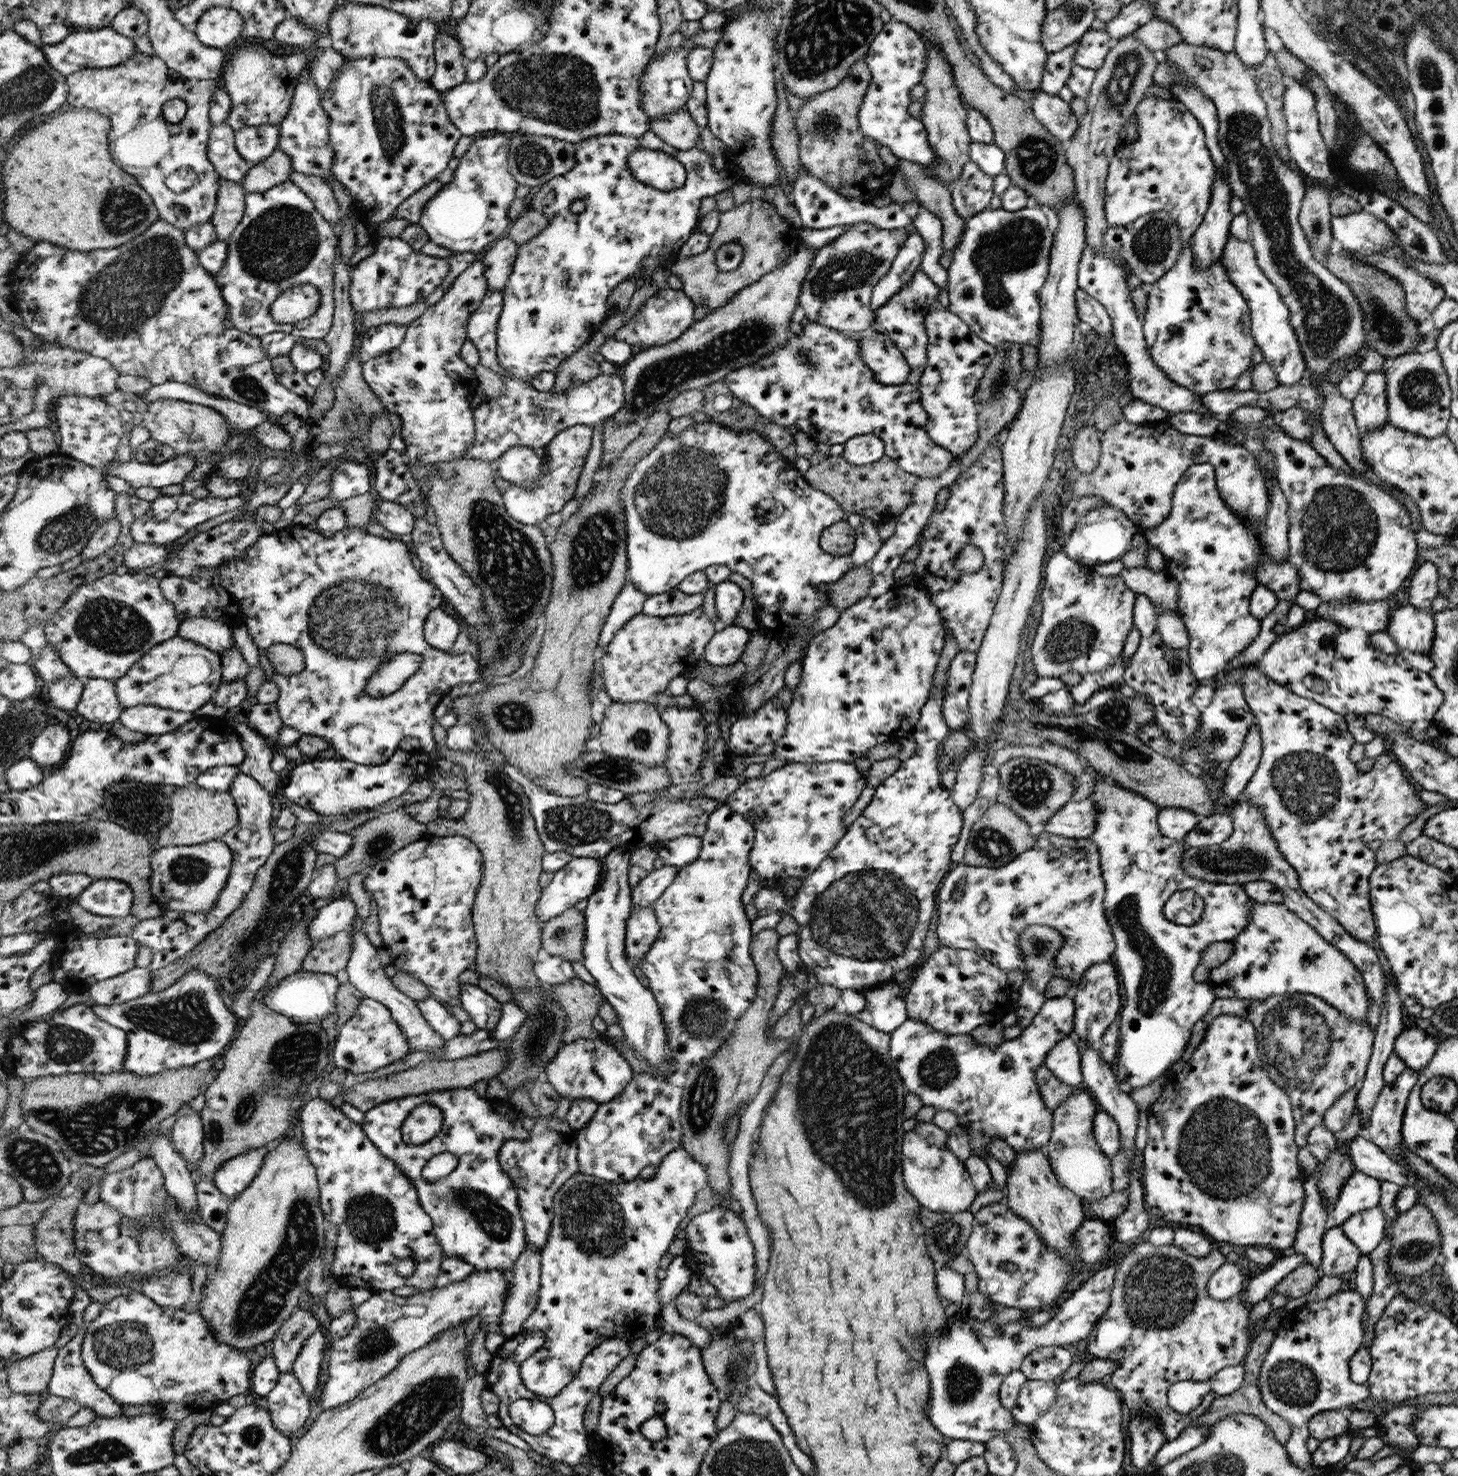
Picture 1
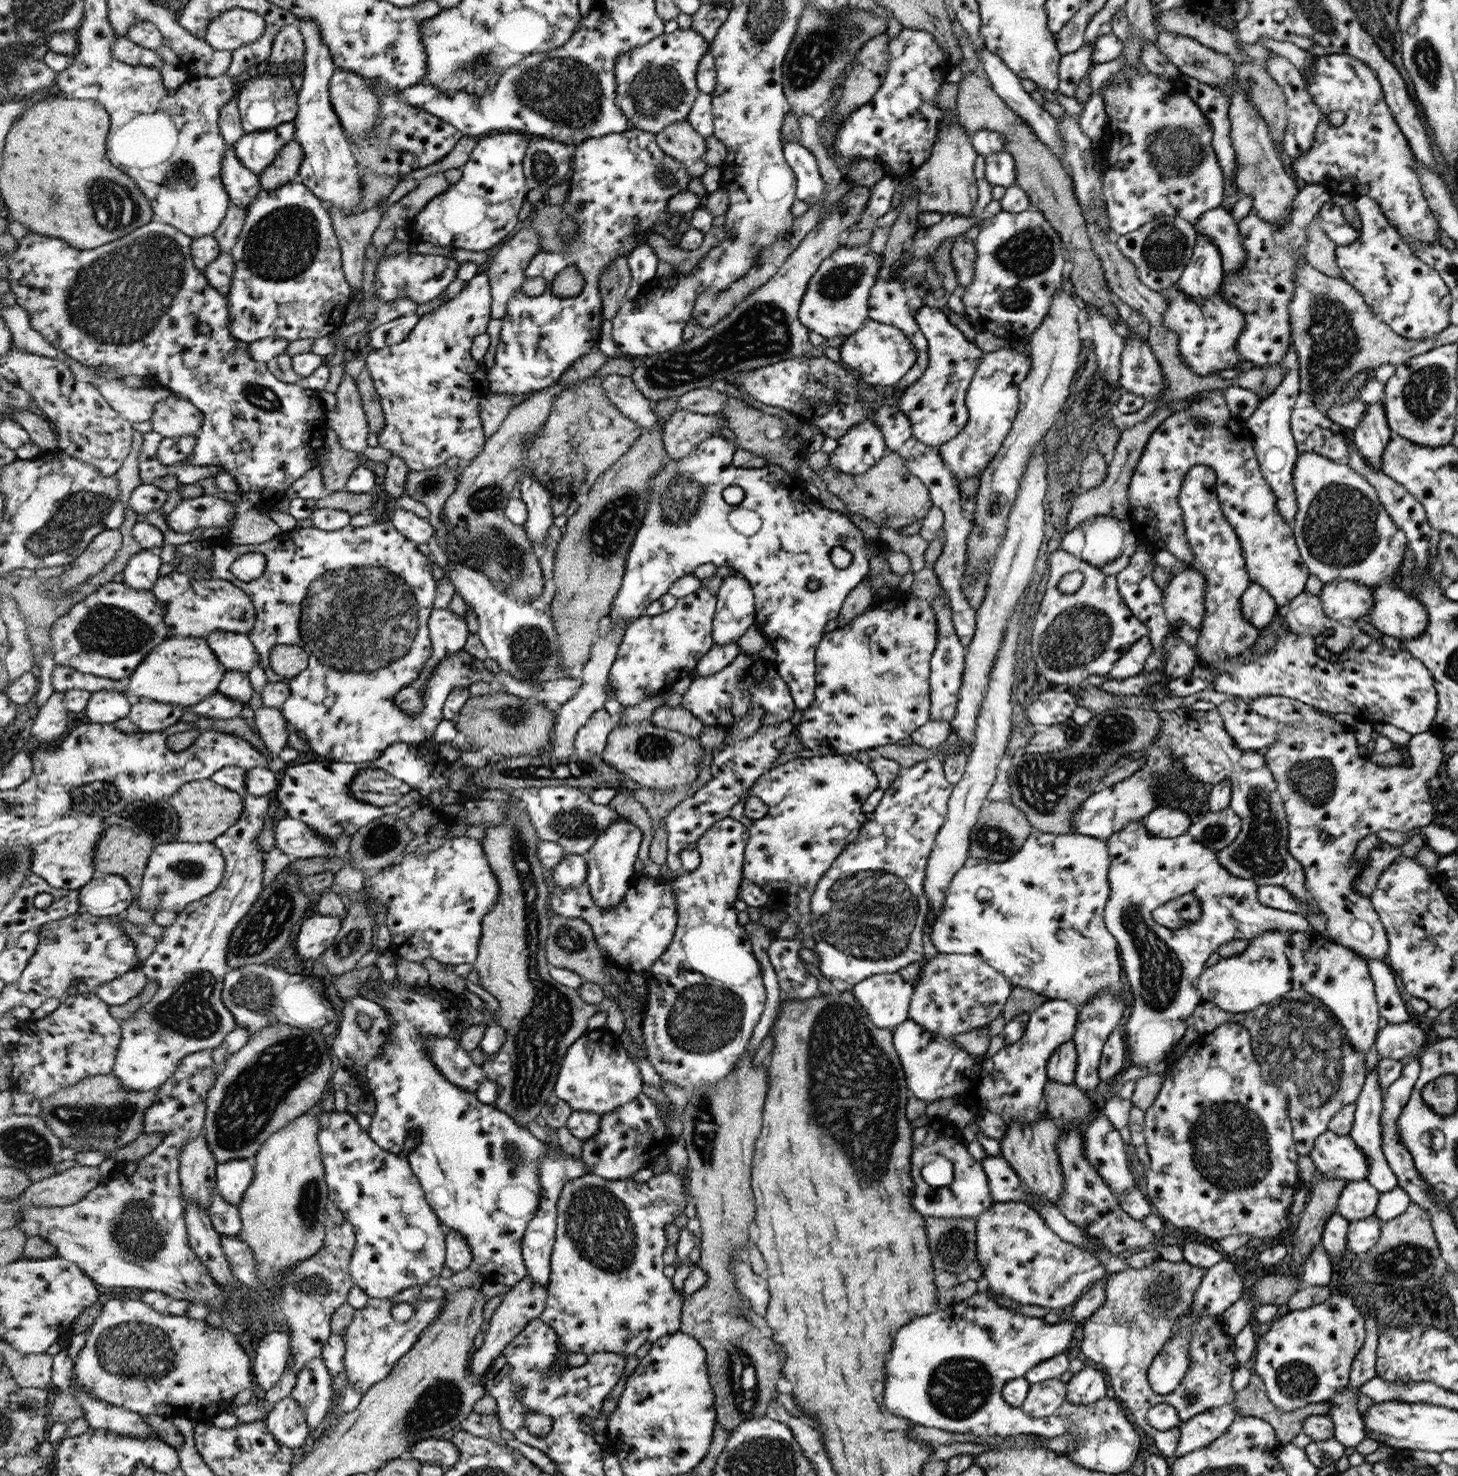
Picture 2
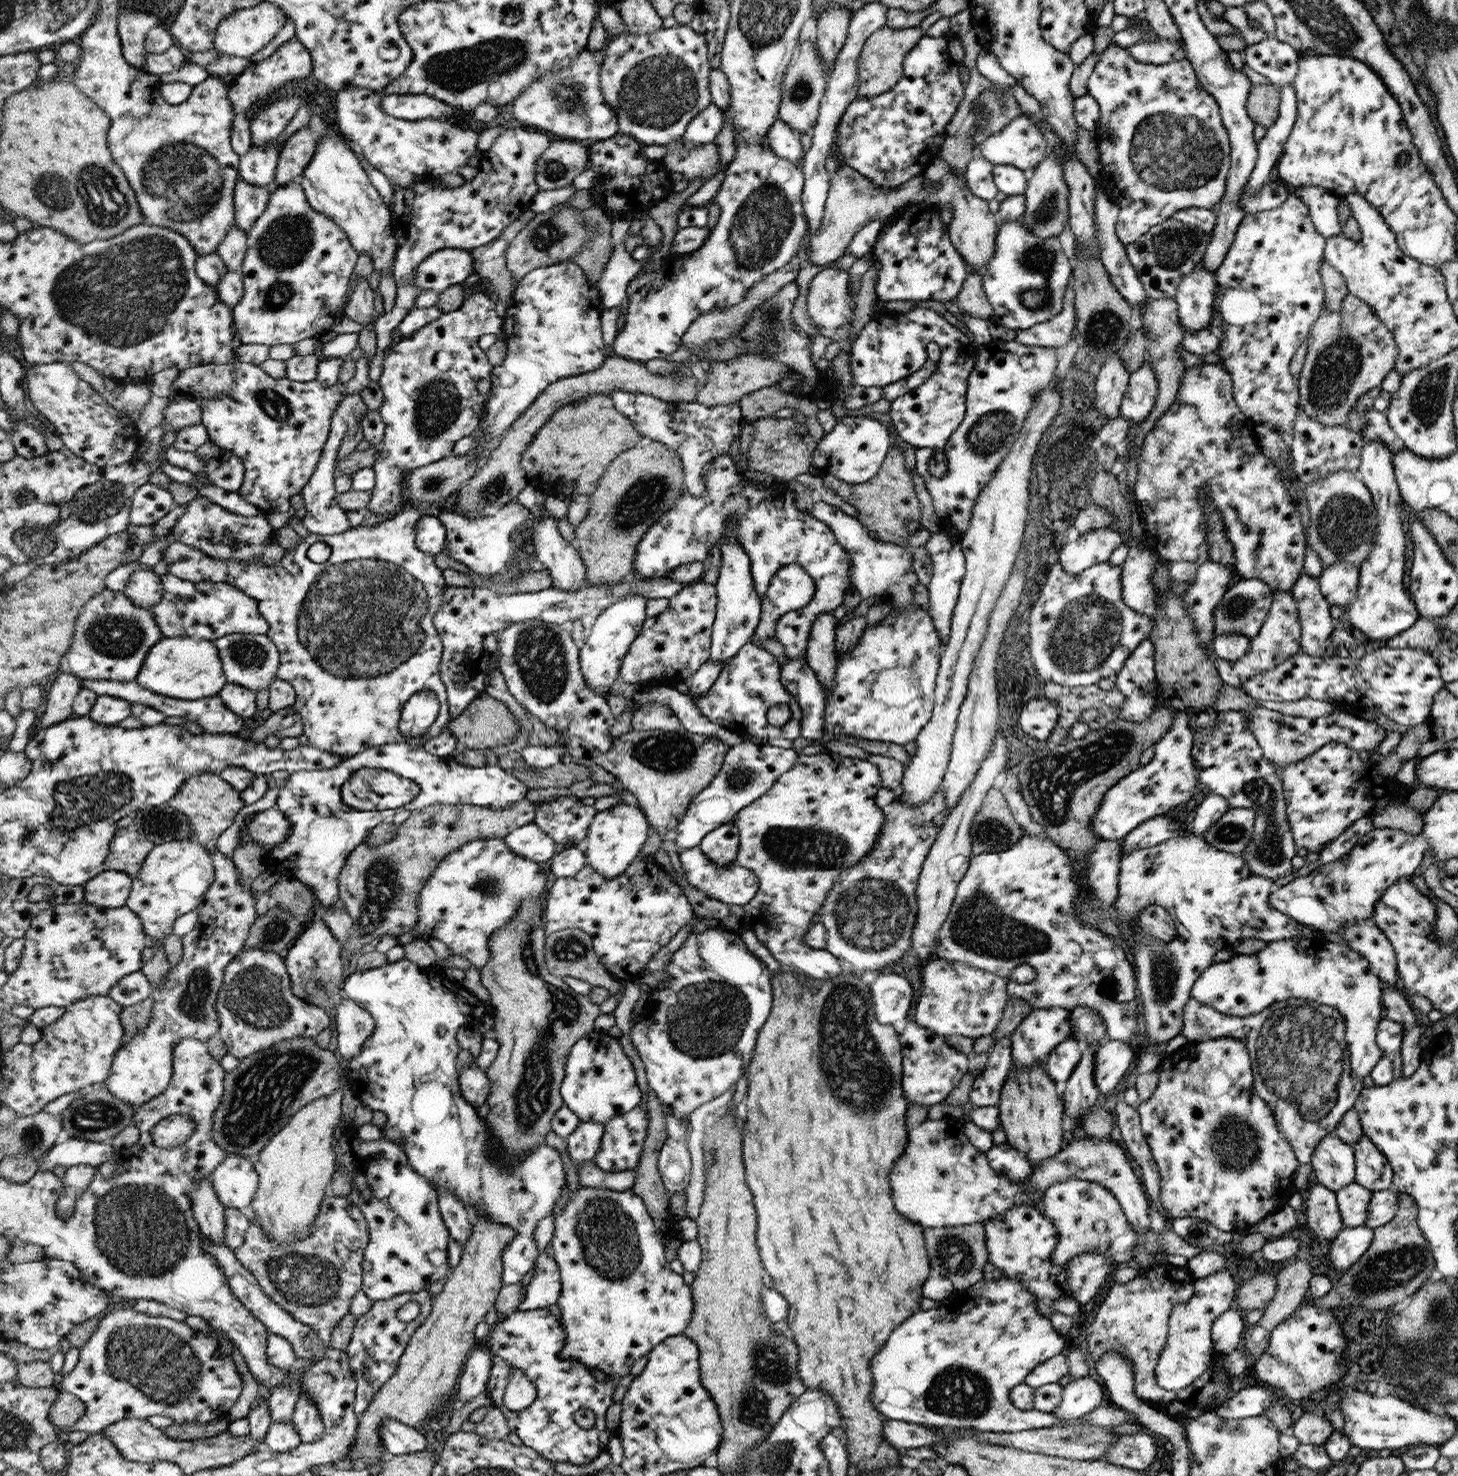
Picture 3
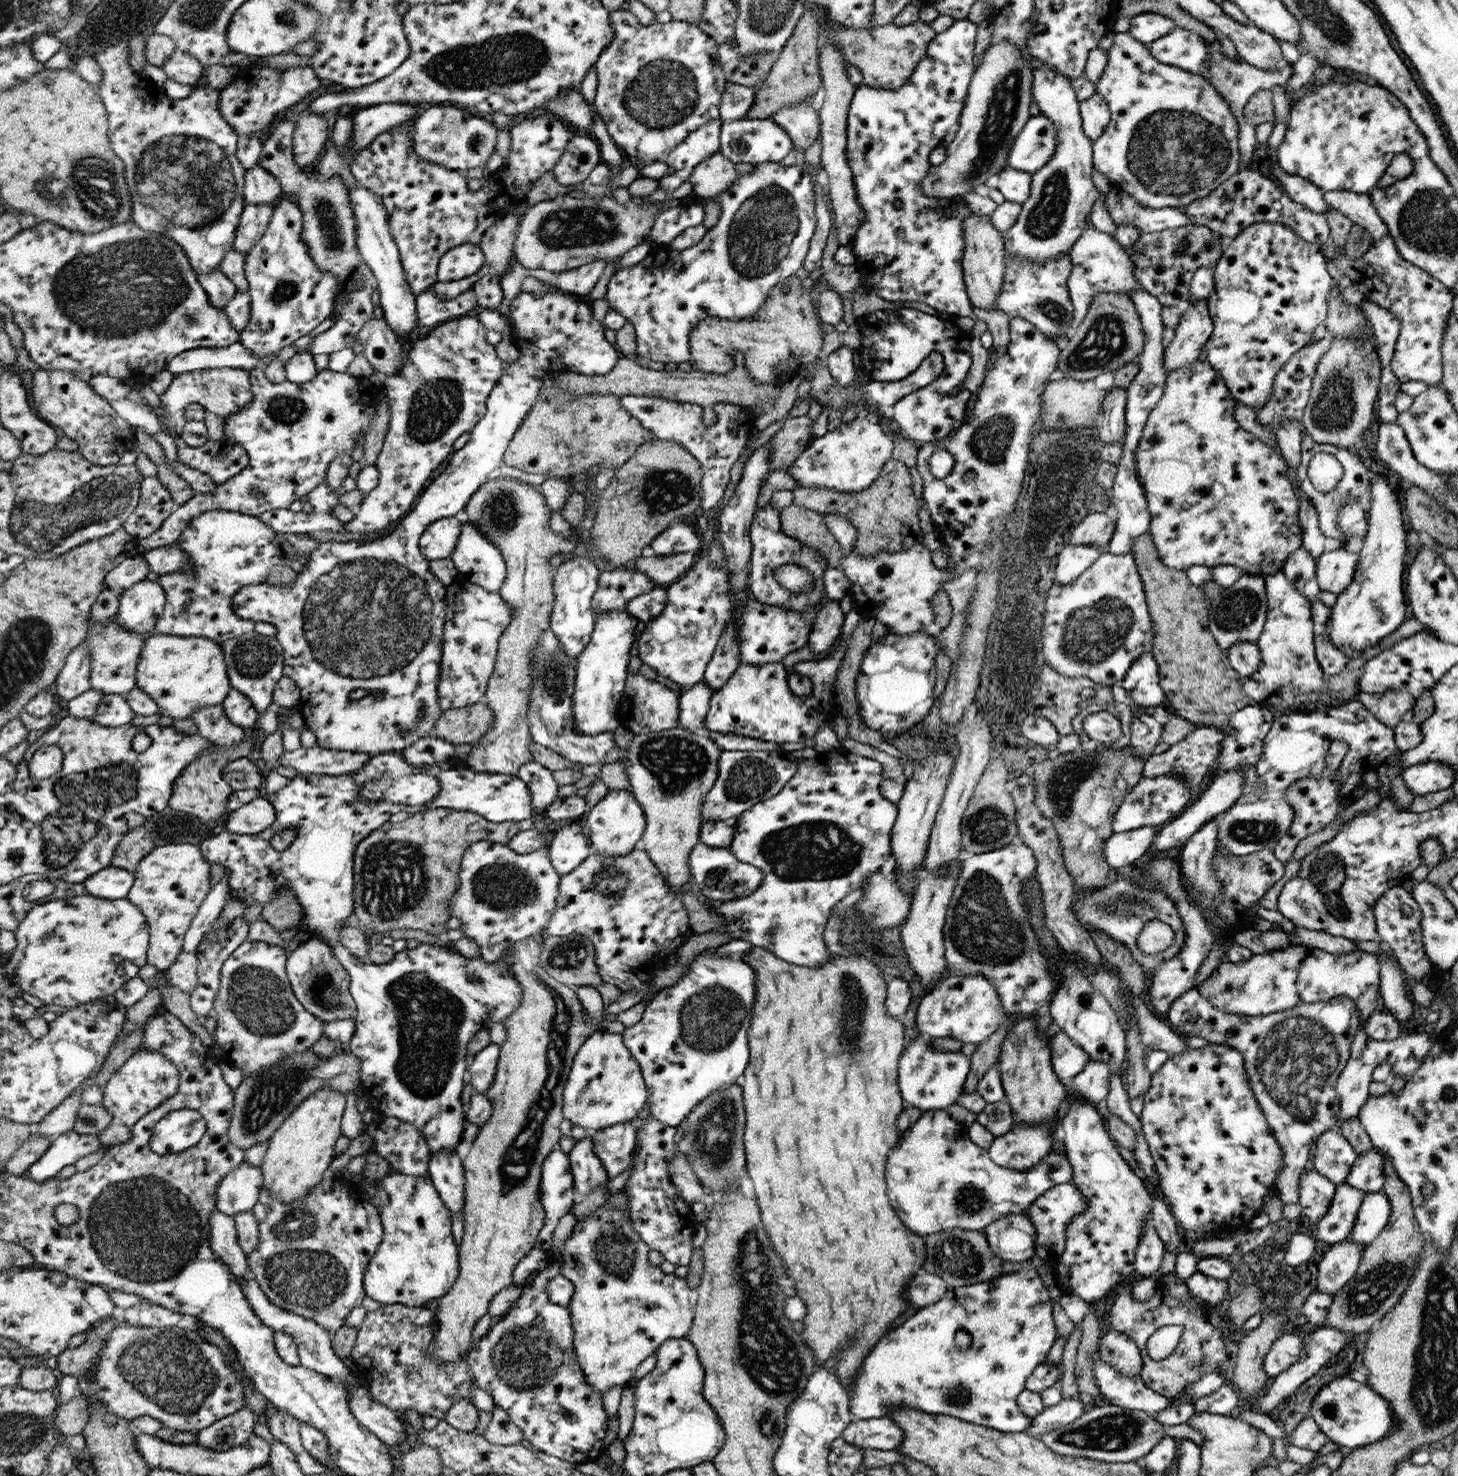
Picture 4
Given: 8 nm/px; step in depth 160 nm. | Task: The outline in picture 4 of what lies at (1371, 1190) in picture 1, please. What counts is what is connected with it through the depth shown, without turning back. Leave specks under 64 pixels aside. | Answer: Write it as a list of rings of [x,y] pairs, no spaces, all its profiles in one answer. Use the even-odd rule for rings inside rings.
[[[1346,1182],[1335,1185],[1335,1193],[1326,1212],[1326,1218],[1322,1218],[1322,1222],[1314,1227],[1311,1236],[1331,1245],[1348,1238],[1356,1224],[1359,1208],[1366,1193]]]

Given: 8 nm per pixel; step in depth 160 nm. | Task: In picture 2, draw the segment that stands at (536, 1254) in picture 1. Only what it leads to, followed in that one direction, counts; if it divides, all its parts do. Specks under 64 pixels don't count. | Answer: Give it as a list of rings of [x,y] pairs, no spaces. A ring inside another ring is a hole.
[[[529,1275],[505,1294],[502,1303],[498,1306],[492,1317],[488,1320],[489,1327],[485,1332],[484,1342],[474,1351],[474,1361],[470,1362],[470,1371],[474,1377],[484,1376],[487,1368],[500,1357],[506,1345],[530,1322],[538,1318],[545,1309],[547,1301],[547,1288],[536,1284]]]

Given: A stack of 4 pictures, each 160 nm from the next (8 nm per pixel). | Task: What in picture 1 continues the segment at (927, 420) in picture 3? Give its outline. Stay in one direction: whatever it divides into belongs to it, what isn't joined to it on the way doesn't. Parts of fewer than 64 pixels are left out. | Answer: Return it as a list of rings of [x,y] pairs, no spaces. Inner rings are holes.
[[[944,308],[928,311],[924,326],[928,338],[928,361],[918,385],[922,407],[929,417],[925,429],[938,446],[946,447],[957,456],[967,452],[978,441],[976,392],[987,366],[997,355],[997,348],[970,330],[957,314]],[[875,330],[872,336],[859,342],[859,350],[877,382],[892,386],[907,382],[912,368],[886,333]]]

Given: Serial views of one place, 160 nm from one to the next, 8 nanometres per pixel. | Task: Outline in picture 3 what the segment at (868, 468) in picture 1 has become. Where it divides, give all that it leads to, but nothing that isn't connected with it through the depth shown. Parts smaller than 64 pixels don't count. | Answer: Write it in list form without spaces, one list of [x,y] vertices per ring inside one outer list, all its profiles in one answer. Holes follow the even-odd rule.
[[[893,446],[877,476],[862,484],[848,484],[832,475],[822,477],[823,485],[856,508],[857,519],[876,541],[906,546],[908,539],[920,528],[920,504],[912,484],[912,476],[904,466],[904,453]]]

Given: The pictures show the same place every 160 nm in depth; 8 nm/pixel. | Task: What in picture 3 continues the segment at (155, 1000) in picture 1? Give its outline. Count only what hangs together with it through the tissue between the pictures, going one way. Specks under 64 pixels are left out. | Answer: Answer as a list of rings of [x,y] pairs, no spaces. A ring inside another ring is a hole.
[[[217,849],[214,852],[214,866],[216,867],[216,881],[213,885],[210,886],[209,892],[206,893],[205,900],[199,906],[203,912],[201,916],[201,921],[198,923],[198,926],[194,929],[194,932],[187,934],[184,936],[185,940],[185,957],[184,960],[180,963],[180,966],[176,966],[176,968],[172,968],[172,974],[170,974],[170,982],[164,986],[164,988],[156,988],[156,992],[154,992],[154,996],[156,996],[157,1005],[153,1012],[153,1019],[151,1025],[145,1030],[145,1032],[141,1032],[138,1036],[132,1037],[132,1039],[128,1039],[124,1046],[120,1049],[120,1052],[117,1054],[116,1060],[113,1064],[113,1072],[110,1075],[110,1079],[107,1082],[108,1087],[110,1087],[110,1091],[118,1097],[118,1099],[126,1102],[130,1102],[130,1105],[134,1105],[134,1107],[138,1107],[141,1109],[145,1105],[148,1105],[148,1102],[154,1101],[154,1099],[160,1097],[160,1095],[166,1093],[166,1090],[169,1090],[170,1083],[173,1082],[173,1077],[175,1075],[175,1048],[177,1044],[183,1038],[199,1038],[204,1042],[208,1041],[208,1038],[216,1033],[221,1028],[220,1015],[217,1013],[217,997],[220,996],[220,990],[222,984],[222,974],[225,974],[226,968],[228,968],[230,962],[233,961],[233,958],[237,956],[238,953],[245,946],[245,942],[249,938],[249,934],[251,933],[251,926],[257,922],[256,920],[256,912],[254,912],[254,906],[256,906],[256,897],[254,894],[250,892],[250,888],[240,888],[240,886],[250,886],[248,883],[242,883],[240,881],[239,872],[236,868],[235,864],[232,864],[232,861],[228,862],[226,860],[226,856],[222,856],[222,853]]]

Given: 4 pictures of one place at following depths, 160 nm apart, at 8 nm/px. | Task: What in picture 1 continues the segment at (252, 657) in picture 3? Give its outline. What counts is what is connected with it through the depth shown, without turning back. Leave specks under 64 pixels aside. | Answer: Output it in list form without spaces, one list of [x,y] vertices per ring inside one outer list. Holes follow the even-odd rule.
[[[194,617],[182,621],[178,636],[201,643],[220,655],[236,648],[231,627],[223,621],[208,617]]]

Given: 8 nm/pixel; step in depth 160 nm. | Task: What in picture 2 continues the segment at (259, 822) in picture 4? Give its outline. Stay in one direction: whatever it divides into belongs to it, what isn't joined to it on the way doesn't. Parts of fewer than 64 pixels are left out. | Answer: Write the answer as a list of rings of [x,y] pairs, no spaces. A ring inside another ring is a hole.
[[[284,816],[273,824],[273,828],[275,847],[293,860],[333,855],[335,845],[321,838],[301,820]]]

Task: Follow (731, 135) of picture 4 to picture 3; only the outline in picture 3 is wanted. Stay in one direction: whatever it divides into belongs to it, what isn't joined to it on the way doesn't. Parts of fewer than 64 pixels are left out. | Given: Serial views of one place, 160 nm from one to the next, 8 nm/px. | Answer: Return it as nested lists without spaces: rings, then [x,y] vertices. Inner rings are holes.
[[[776,121],[766,134],[766,145],[780,158],[789,162],[804,160],[806,152],[802,149],[801,134],[794,131],[789,123]]]

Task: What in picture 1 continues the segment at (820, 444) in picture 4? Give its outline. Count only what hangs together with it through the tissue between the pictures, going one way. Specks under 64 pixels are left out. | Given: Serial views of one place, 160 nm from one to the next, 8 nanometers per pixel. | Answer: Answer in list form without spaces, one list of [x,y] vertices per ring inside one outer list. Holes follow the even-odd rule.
[[[864,433],[844,443],[843,457],[854,466],[872,465],[886,456],[885,442],[875,433]]]

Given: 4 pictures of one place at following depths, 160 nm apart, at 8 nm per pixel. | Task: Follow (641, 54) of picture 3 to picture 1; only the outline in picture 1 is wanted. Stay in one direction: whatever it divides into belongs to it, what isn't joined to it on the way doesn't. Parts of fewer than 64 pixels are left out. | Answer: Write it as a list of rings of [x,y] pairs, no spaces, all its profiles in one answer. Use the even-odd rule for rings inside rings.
[[[723,27],[718,30],[700,30],[691,34],[689,37],[685,37],[683,43],[677,50],[668,49],[661,55],[654,55],[648,61],[647,67],[639,78],[641,80],[639,90],[641,90],[642,110],[649,115],[651,122],[656,117],[662,117],[663,114],[670,114],[671,112],[675,112],[675,110],[683,108],[692,96],[693,85],[695,84],[688,69],[687,56],[689,56],[689,50],[693,46],[713,49],[723,37],[722,33]]]

